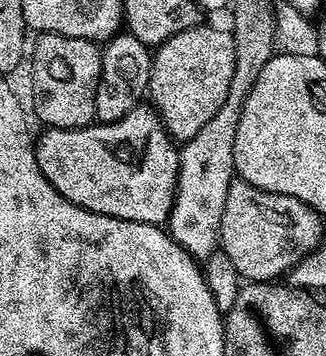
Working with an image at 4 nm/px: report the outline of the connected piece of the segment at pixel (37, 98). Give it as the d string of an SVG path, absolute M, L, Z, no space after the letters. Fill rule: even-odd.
M42 33L36 38L37 46L32 46L31 61L33 57L33 109L37 112L37 117L42 121L42 126L51 129L82 129L85 125L94 124L97 112L95 111L95 95L99 87L99 79L101 78L101 52L98 42L88 41L87 39L75 39L67 35L55 35L54 33Z

